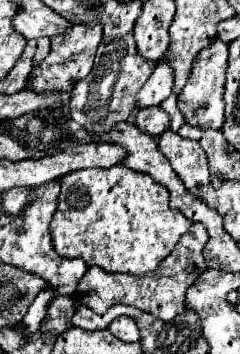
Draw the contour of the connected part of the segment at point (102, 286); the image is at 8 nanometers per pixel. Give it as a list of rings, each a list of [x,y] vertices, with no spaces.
[[[193,223],[189,231],[181,237],[179,245],[175,247],[175,253],[171,253],[171,257],[167,257],[163,265],[159,265],[159,269],[155,269],[153,273],[137,277],[137,275],[125,275],[125,273],[107,273],[99,267],[89,267],[77,285],[77,301],[95,313],[105,313],[111,305],[123,303],[123,305],[137,307],[145,313],[151,313],[157,319],[171,321],[177,313],[185,309],[187,287],[205,269],[205,263],[203,263],[205,243],[207,243],[205,227],[201,223]]]

